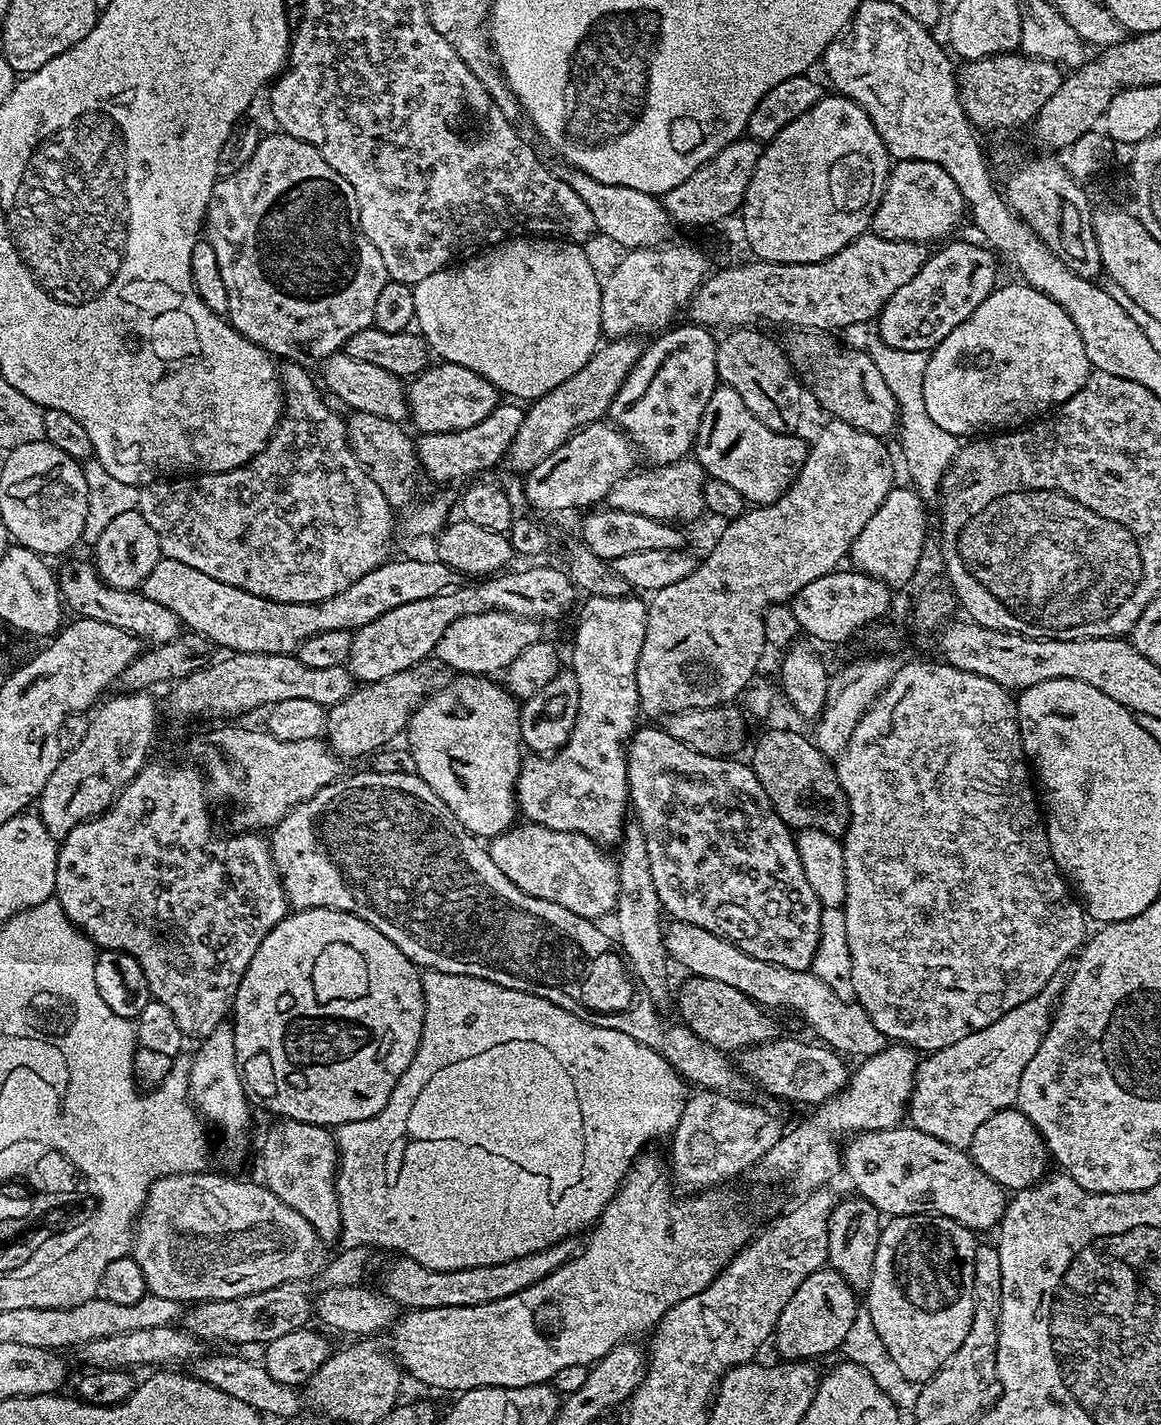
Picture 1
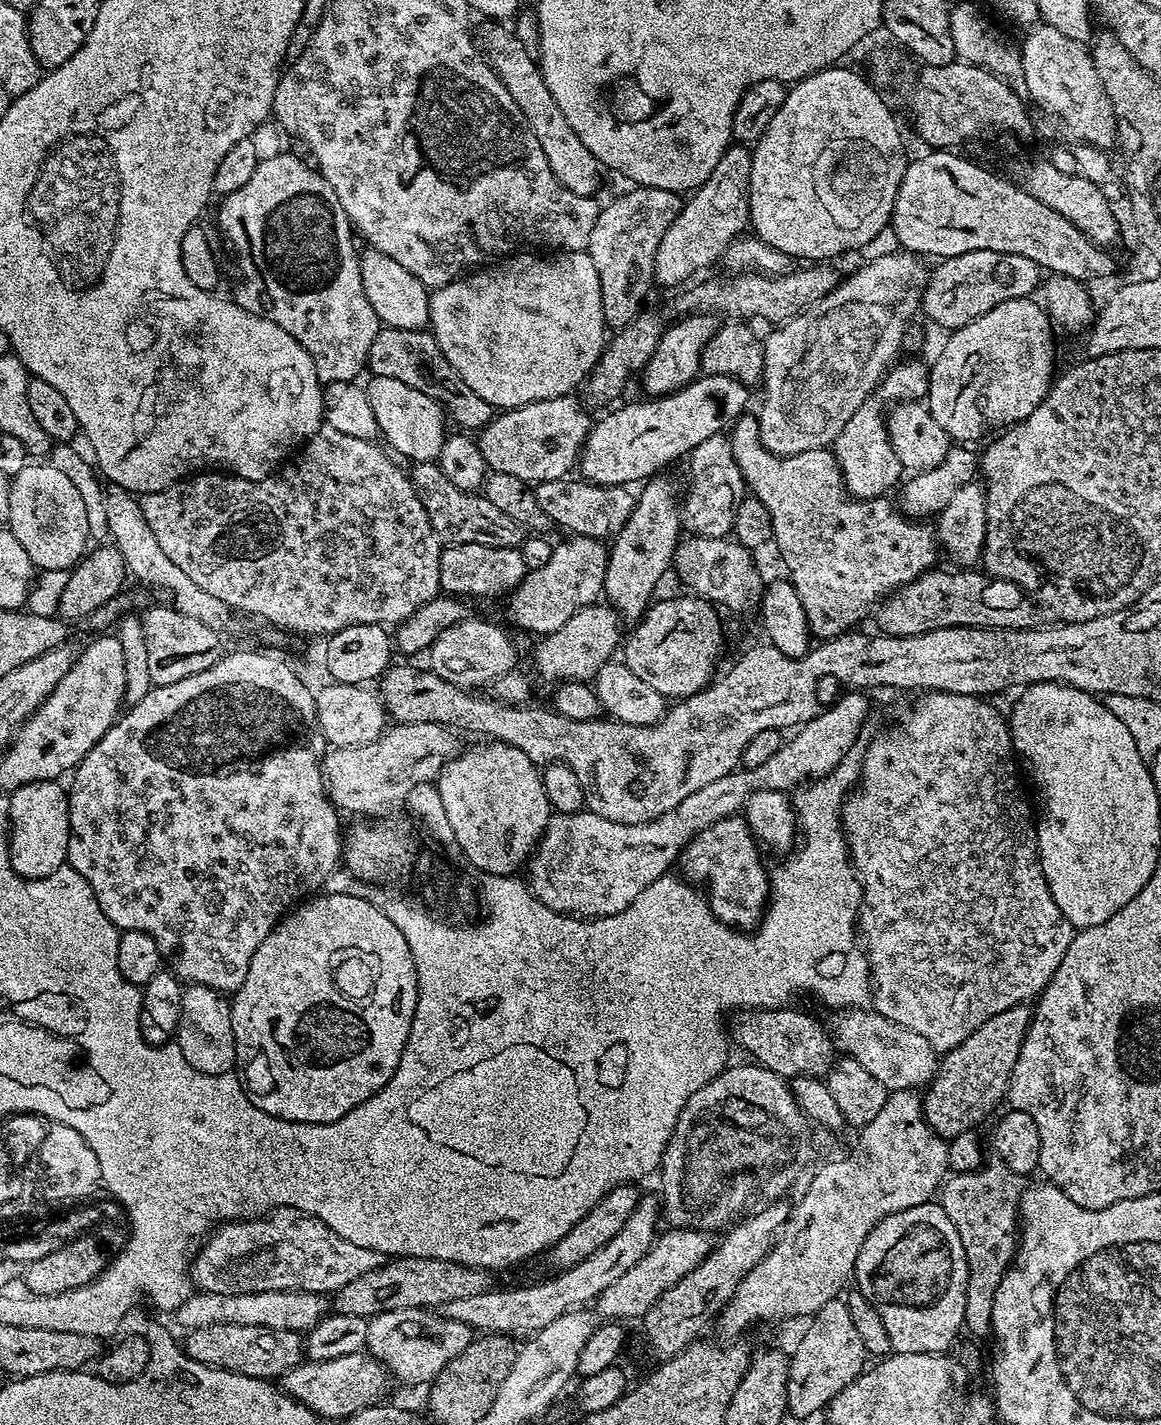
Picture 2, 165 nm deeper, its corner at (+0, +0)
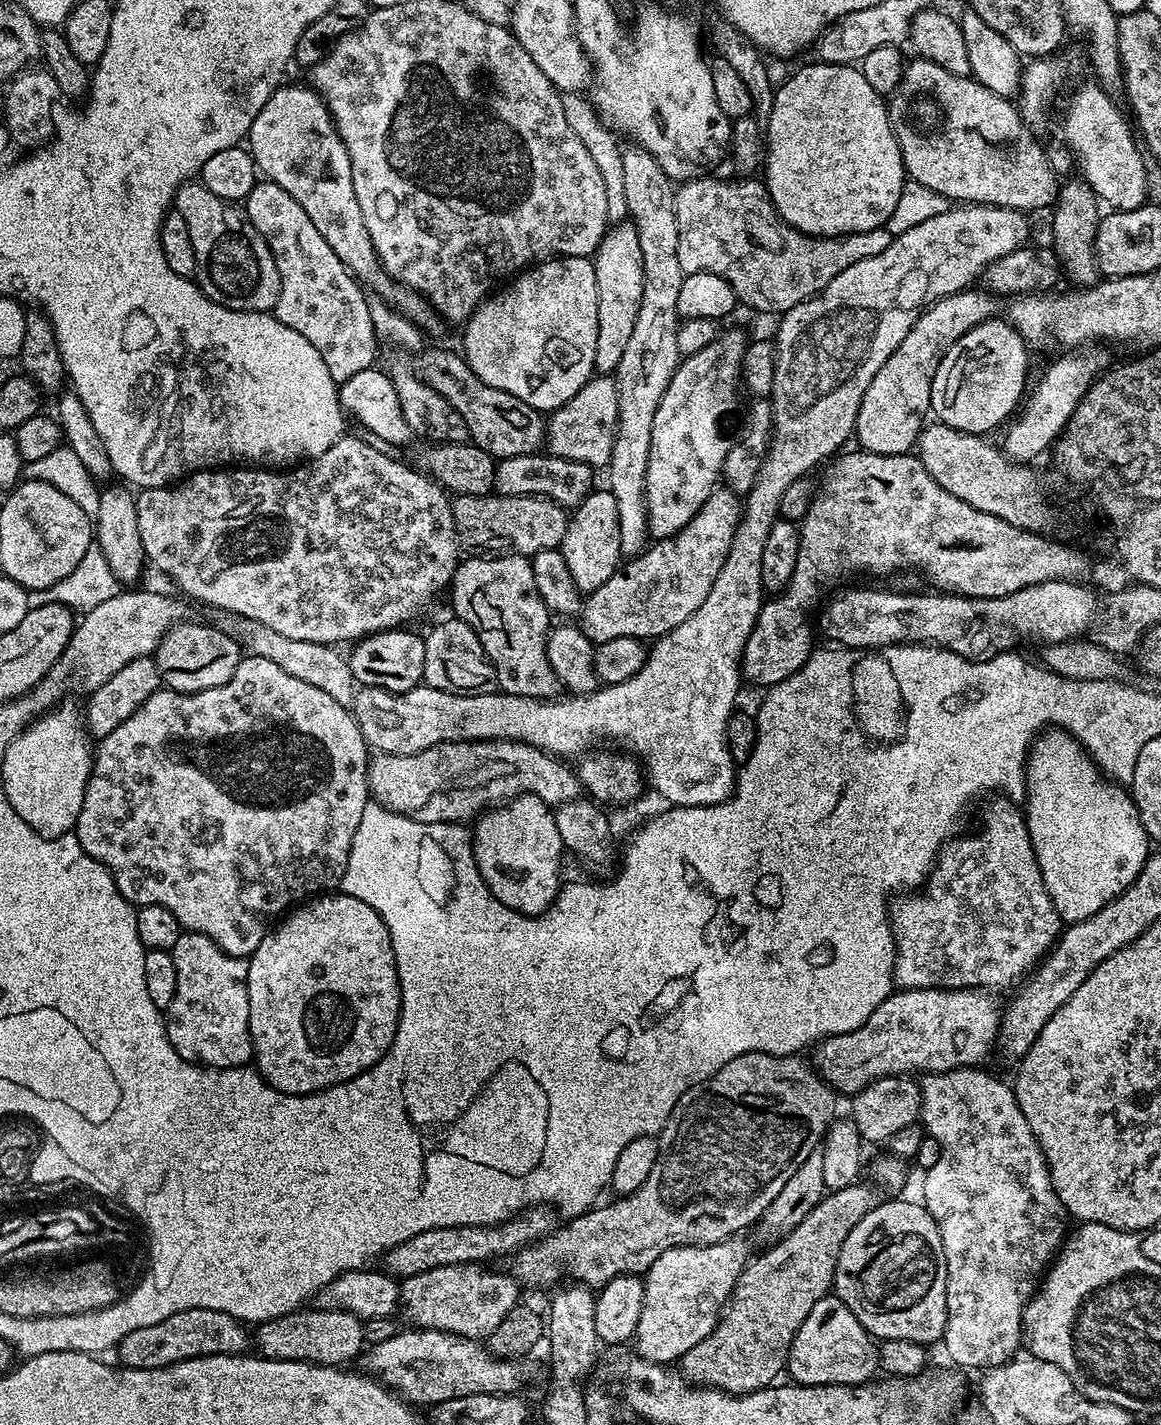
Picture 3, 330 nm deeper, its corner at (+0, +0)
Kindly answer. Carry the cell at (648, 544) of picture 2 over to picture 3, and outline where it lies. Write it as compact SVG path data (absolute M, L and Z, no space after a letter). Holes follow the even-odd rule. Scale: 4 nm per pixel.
M732 328L729 332L717 334L710 346L698 350L698 354L683 357L676 367L674 378L670 378L670 386L666 386L666 394L662 394L662 402L658 402L658 410L654 410L654 430L650 430L650 462L646 462L644 491L644 501L648 503L648 535L653 541L664 540L682 530L682 526L686 526L686 522L702 510L706 498L710 498L718 486L724 459L733 446L733 441L728 440L728 416L734 415L740 408L742 365L749 343L749 337Z

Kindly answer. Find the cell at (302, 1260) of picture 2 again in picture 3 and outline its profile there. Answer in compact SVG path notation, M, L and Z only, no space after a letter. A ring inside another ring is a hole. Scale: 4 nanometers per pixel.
M533 1206L502 1220L499 1224L482 1226L442 1226L434 1230L422 1230L422 1234L414 1234L414 1238L406 1238L397 1248L388 1249L383 1257L383 1267L397 1278L422 1274L422 1270L434 1270L438 1266L454 1264L480 1264L488 1262L494 1256L509 1257L522 1248L541 1240L557 1227L558 1216L551 1207Z

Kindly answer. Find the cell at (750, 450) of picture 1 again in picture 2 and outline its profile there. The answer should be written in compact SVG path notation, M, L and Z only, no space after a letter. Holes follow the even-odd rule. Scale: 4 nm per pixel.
M751 414L741 416L731 425L730 443L747 491L769 511L774 547L788 567L787 579L792 581L798 598L802 598L802 610L806 610L808 630L813 637L826 641L855 629L859 625L856 623L885 597L937 567L937 533L924 525L927 523L905 516L888 498L857 500L844 485L835 451L819 448L793 456L775 456L760 440L760 421Z

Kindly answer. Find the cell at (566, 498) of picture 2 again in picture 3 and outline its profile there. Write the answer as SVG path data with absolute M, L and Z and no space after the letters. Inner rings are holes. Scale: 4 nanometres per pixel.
M547 452L524 453L499 461L493 471L493 487L504 496L543 496L565 508L575 508L593 489L594 470L586 463L552 456Z

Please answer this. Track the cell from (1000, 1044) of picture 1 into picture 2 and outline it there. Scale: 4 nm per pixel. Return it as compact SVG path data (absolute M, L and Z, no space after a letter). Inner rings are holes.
M903 1088L897 1092L889 1092L886 1102L878 1114L874 1114L874 1118L870 1118L870 1122L866 1127L859 1129L856 1140L856 1149L849 1154L845 1160L832 1160L829 1164L824 1164L812 1176L812 1181L808 1184L808 1189L800 1196L800 1201L792 1204L792 1213L788 1216L784 1227L780 1229L773 1245L768 1252L754 1265L753 1268L742 1278L742 1282L732 1295L732 1300L725 1305L720 1311L718 1324L721 1324L728 1332L740 1332L743 1328L748 1328L751 1324L756 1324L759 1320L788 1320L791 1316L804 1316L803 1318L811 1318L822 1310L822 1306L826 1306L826 1302L837 1299L841 1295L840 1287L844 1283L849 1283L850 1277L856 1271L856 1255L860 1252L862 1242L870 1234L870 1230L882 1218L886 1218L895 1212L902 1210L910 1210L914 1206L922 1206L929 1203L939 1193L946 1177L949 1175L948 1167L948 1145L944 1137L935 1132L934 1129L924 1120L923 1099L919 1091L911 1088Z

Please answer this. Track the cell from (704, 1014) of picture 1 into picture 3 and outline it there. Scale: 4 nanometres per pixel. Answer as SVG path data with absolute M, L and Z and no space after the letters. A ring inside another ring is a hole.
M902 988L896 991L893 991L892 995L883 997L881 999L880 1005L878 1006L878 1010L874 1010L874 1014L870 1014L869 1016L864 1017L864 1021L861 1024L857 1024L854 1030L850 1030L846 1034L838 1034L837 1036L825 1036L823 1040L819 1041L815 1045L816 1053L813 1056L810 1056L811 1063L814 1065L817 1072L820 1074L820 1079L824 1081L825 1084L831 1086L837 1093L845 1092L848 1098L851 1098L856 1095L856 1093L861 1092L863 1088L866 1086L870 1086L876 1080L881 1080L882 1078L886 1078L887 1076L902 1076L907 1077L909 1074L916 1074L912 1072L920 1072L919 1074L931 1074L934 1072L949 1072L950 1070L954 1070L955 1068L970 1068L973 1066L983 1065L983 1060L987 1058L991 1052L994 1052L994 1049L997 1047L997 1036L1000 1030L1000 1019L1002 1013L1002 1004L995 1000L993 993L991 991L982 989L982 988Z

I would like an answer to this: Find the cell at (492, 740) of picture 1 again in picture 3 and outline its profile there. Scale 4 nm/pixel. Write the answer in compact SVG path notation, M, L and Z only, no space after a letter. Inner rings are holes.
M525 794L485 811L474 827L472 853L494 898L523 916L545 912L562 887L560 855L566 852L562 834L558 834L555 811L542 798Z

